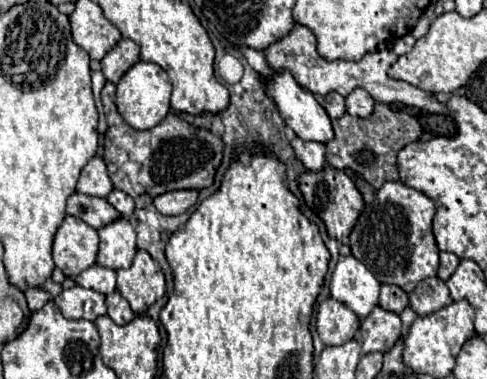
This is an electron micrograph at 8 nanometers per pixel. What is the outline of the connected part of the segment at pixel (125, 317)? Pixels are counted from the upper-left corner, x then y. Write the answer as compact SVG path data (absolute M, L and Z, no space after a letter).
M113 292L111 296L107 296L107 314L115 324L127 324L135 318L127 300L119 292Z

